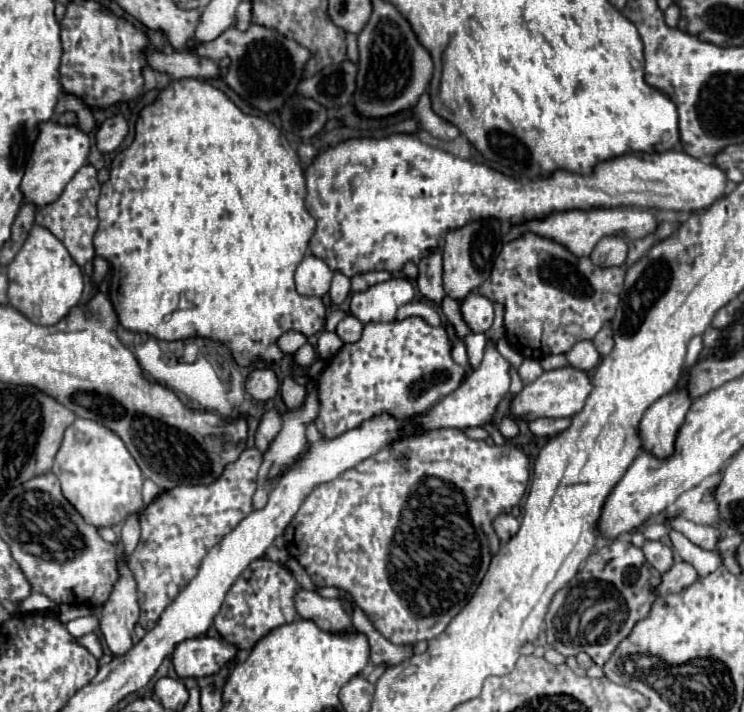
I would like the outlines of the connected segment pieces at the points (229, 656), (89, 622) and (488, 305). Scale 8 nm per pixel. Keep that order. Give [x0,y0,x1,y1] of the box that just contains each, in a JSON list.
[[173,637,237,677],[65,615,99,637],[461,293,495,333]]

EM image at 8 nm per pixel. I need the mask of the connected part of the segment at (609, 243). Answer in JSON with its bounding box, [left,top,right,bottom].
[591,237,629,267]

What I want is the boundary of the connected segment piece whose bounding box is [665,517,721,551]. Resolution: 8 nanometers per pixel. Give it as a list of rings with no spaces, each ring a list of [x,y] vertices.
[[[675,517],[675,519],[667,521],[665,525],[667,525],[667,529],[681,531],[697,547],[701,547],[705,551],[717,551],[717,543],[719,543],[719,537],[721,537],[717,527],[697,525],[693,521],[689,521],[689,519],[683,519],[683,517]]]

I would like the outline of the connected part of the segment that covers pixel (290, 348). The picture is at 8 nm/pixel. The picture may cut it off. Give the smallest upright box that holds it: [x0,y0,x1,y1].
[279,331,307,355]

